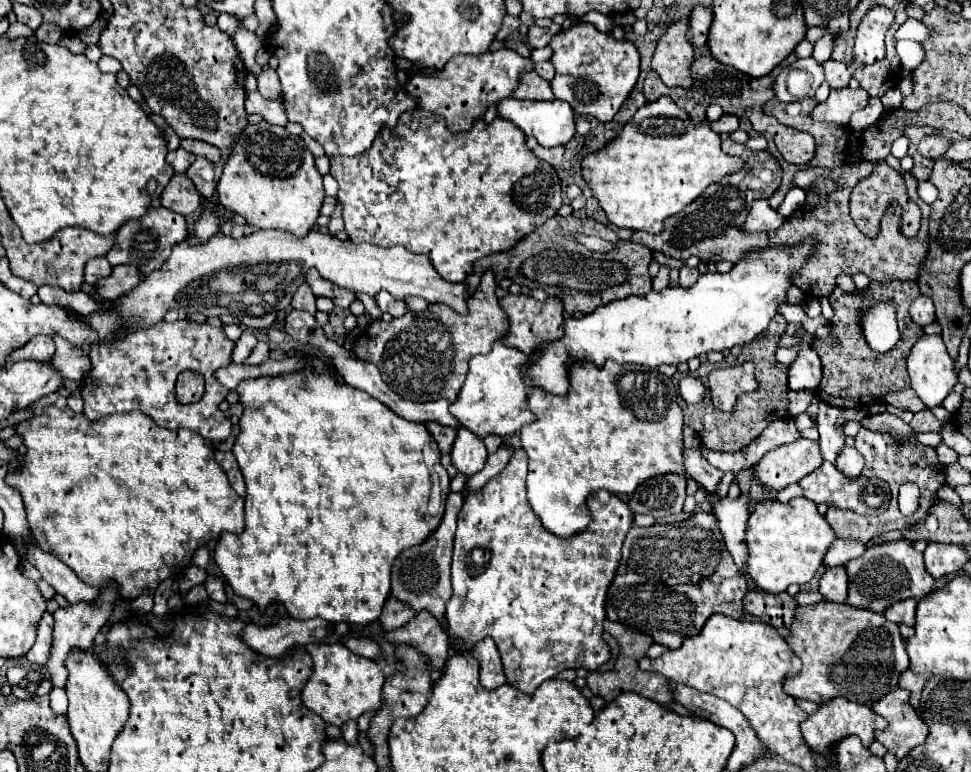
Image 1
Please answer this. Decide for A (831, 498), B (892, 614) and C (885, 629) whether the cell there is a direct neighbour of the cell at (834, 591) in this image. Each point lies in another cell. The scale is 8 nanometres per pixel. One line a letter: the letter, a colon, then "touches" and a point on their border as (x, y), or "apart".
A: apart
B: apart
C: touches (835, 601)

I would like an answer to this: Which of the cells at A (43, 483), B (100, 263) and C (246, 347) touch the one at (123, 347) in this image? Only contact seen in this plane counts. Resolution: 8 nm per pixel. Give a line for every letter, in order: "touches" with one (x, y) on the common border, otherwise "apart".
A: touches (151, 419)
B: apart
C: touches (231, 352)

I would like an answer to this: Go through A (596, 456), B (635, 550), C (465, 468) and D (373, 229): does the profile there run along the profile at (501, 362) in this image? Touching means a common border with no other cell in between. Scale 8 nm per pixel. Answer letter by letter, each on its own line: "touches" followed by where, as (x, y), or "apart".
A: touches (529, 410)
B: apart
C: touches (472, 433)
D: apart

